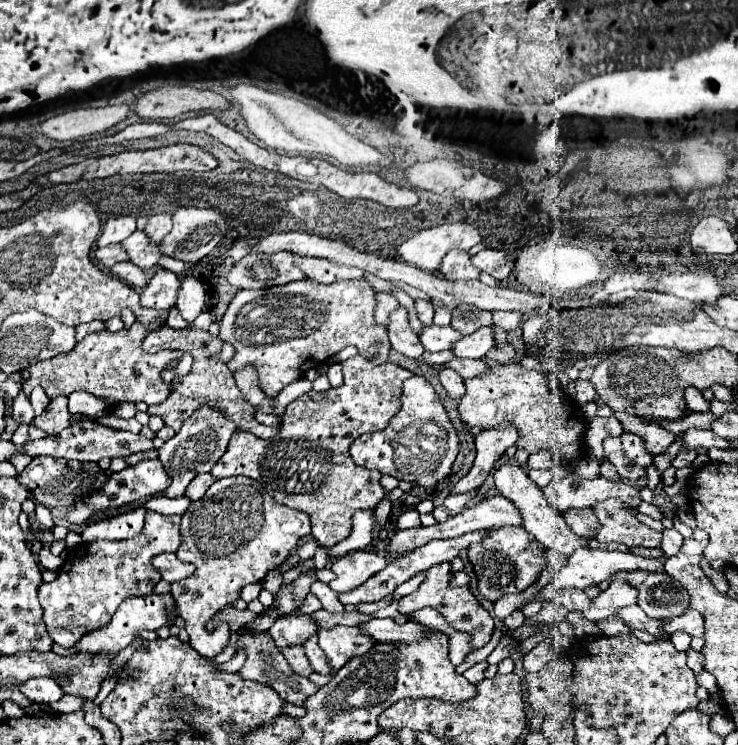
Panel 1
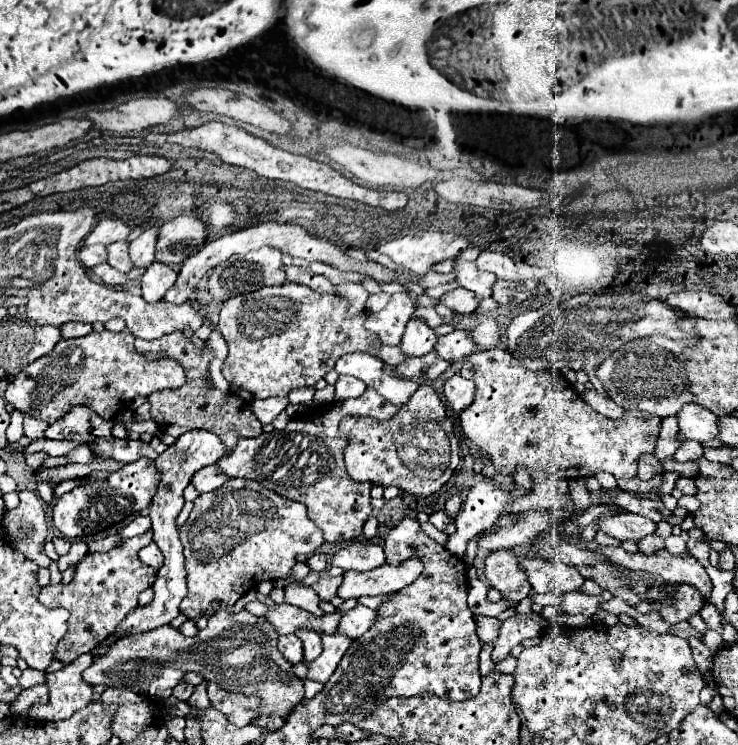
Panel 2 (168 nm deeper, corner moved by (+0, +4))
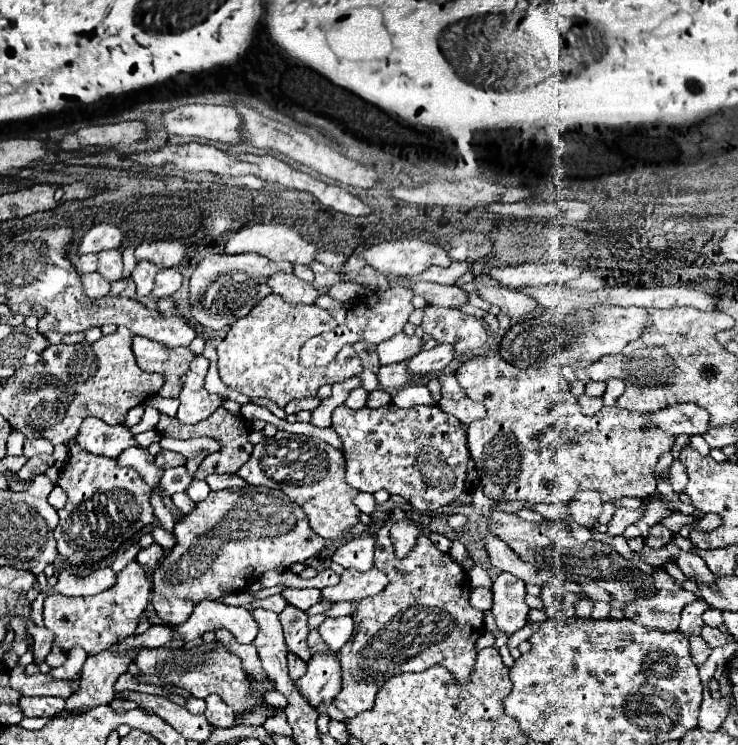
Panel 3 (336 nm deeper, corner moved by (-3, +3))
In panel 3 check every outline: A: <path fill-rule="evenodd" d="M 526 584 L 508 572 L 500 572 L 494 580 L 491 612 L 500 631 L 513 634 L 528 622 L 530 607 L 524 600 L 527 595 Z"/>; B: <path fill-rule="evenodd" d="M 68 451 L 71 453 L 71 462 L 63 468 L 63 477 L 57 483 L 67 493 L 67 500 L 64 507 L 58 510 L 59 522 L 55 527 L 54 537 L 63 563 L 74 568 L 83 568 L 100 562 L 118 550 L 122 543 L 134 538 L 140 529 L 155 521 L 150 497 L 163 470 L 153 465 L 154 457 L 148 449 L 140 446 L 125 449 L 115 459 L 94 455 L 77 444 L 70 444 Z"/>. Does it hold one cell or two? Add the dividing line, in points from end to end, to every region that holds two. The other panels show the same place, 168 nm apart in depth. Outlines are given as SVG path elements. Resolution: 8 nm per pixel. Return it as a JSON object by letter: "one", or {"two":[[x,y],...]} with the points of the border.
{"A":"one","B":{"two":[[114,460],[121,466],[129,465],[135,468],[152,490]]}}

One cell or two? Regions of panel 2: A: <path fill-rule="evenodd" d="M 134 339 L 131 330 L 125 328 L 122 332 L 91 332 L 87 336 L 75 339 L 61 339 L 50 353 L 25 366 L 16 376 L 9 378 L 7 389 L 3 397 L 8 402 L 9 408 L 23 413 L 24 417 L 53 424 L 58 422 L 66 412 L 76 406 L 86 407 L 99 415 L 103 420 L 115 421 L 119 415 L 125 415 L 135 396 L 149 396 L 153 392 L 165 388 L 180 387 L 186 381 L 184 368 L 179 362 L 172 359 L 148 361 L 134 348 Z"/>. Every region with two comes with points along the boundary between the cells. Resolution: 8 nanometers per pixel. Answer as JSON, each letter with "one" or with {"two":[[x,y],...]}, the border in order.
{"A":"one"}

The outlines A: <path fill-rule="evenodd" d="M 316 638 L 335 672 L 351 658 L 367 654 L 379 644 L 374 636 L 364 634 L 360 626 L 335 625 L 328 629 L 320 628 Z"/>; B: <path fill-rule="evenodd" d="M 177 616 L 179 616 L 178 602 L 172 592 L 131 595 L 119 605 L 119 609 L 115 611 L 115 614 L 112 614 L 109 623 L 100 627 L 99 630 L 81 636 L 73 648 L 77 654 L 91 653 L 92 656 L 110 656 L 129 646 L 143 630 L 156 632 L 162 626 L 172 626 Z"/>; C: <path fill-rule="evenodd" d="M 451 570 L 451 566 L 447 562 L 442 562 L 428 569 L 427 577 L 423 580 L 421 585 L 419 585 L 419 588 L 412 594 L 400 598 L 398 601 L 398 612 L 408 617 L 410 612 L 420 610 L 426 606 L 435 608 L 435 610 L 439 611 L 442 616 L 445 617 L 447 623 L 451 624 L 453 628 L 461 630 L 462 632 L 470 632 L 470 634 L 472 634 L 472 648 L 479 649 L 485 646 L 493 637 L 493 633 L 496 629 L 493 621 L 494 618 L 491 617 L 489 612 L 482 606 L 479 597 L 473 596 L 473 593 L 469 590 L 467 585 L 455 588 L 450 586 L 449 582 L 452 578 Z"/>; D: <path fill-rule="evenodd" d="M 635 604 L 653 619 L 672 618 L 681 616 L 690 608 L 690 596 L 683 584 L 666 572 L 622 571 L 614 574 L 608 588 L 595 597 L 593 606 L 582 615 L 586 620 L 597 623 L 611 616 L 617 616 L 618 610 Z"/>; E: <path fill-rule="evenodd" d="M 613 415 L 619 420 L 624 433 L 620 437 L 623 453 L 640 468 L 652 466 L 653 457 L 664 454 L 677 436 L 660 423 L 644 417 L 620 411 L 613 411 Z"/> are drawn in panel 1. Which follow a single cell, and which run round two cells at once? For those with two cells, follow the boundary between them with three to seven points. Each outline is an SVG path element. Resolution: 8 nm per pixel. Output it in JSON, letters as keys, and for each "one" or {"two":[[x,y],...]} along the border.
{"A":"one","B":"one","C":"one","D":{"two":[[613,578],[621,578],[627,581],[637,591],[637,603]]},"E":{"two":[[624,433],[632,433],[652,457]]}}

